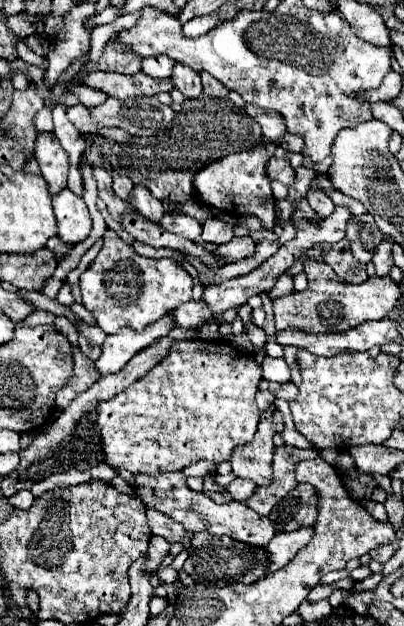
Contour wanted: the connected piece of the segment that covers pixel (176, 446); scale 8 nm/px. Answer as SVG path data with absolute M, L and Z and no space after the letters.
M196 339L175 344L171 353L145 377L129 385L113 399L99 403L97 425L101 429L105 463L115 469L155 477L169 471L183 471L187 465L197 461L211 461L215 465L227 461L233 447L249 443L255 435L259 421L259 409L255 405L259 379L261 365L257 359L237 351L228 341Z

